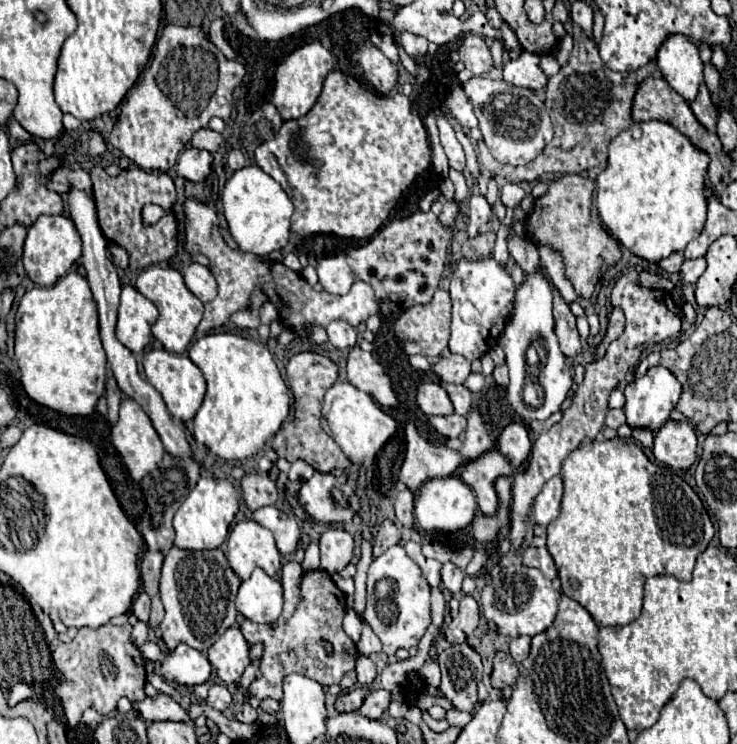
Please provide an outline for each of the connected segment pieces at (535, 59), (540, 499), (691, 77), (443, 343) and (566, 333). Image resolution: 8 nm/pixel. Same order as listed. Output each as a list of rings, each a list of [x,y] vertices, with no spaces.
[[[521,51],[517,59],[511,59],[503,67],[503,79],[511,85],[517,87],[527,87],[527,89],[543,89],[547,85],[547,77],[539,67],[541,57],[529,51]]]
[[[555,475],[543,485],[541,493],[535,497],[535,505],[533,505],[535,523],[547,527],[553,519],[557,519],[561,497],[563,497],[563,481],[561,475]]]
[[[671,35],[657,53],[663,79],[687,101],[695,99],[703,83],[703,63],[699,49],[683,35]]]
[[[437,289],[431,303],[407,309],[395,321],[393,329],[401,341],[417,341],[423,349],[423,355],[437,357],[447,349],[449,325],[451,297],[445,289]]]
[[[553,287],[553,315],[555,315],[555,335],[559,339],[565,357],[575,357],[581,351],[581,339],[575,327],[575,315],[563,301],[559,291]]]

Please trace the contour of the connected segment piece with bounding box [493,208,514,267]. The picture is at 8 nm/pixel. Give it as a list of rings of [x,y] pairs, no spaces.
[[[508,208],[506,212],[505,219],[500,223],[500,229],[497,232],[497,237],[495,241],[495,247],[493,256],[494,259],[502,266],[505,267],[510,253],[506,243],[506,236],[509,230],[509,227],[513,223],[514,210],[512,208]]]

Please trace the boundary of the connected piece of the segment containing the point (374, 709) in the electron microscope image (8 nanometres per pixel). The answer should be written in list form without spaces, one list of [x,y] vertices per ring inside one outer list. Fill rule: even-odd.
[[[385,689],[371,691],[367,695],[367,699],[363,701],[359,713],[365,715],[365,717],[369,717],[369,719],[379,719],[383,715],[383,711],[387,709],[389,701],[391,701],[391,693],[389,691],[385,691]]]

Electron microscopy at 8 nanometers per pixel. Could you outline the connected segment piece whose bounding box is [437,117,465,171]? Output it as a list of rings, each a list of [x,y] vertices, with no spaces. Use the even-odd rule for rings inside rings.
[[[439,117],[437,125],[439,125],[439,131],[441,131],[441,145],[443,145],[445,153],[447,153],[449,167],[453,167],[457,171],[463,171],[465,169],[465,153],[463,153],[461,143],[455,137],[453,125],[445,117]]]

